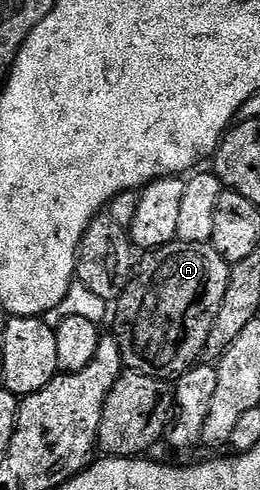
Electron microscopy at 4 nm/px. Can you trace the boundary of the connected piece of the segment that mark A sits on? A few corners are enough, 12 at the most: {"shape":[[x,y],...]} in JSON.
{"shape":[[209,244],[145,253],[124,293],[129,371],[199,363],[231,265]]}

